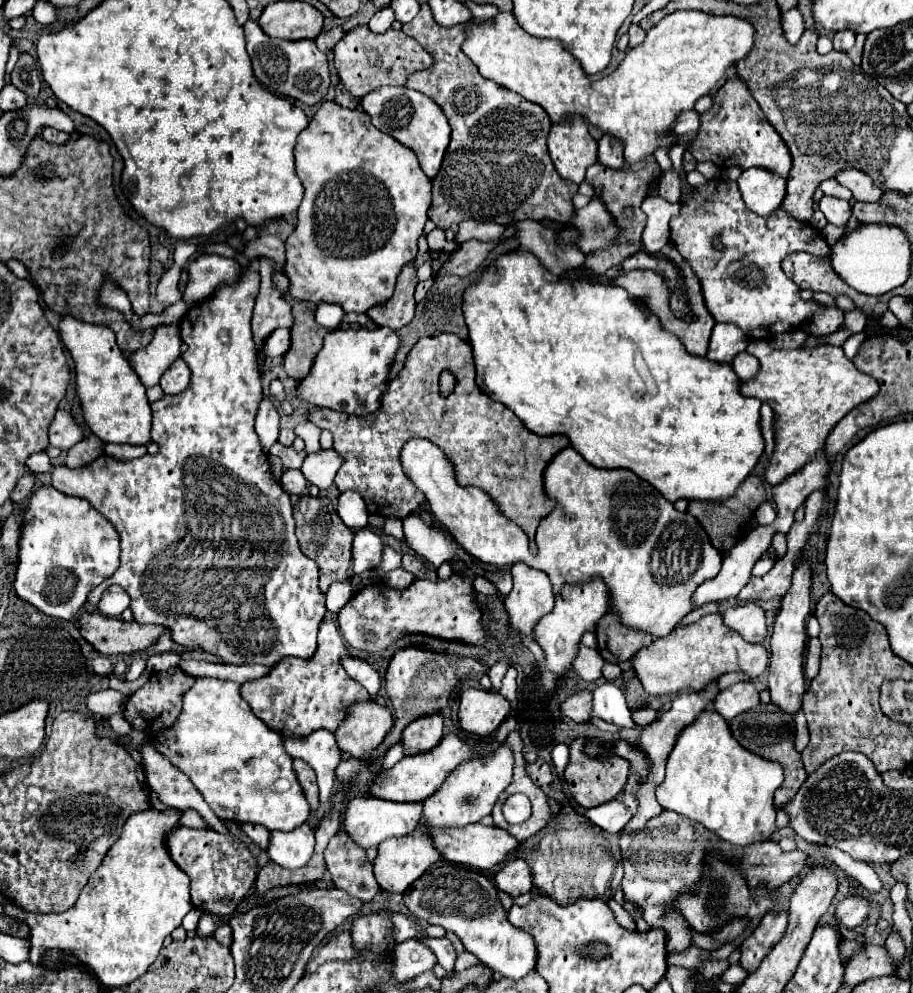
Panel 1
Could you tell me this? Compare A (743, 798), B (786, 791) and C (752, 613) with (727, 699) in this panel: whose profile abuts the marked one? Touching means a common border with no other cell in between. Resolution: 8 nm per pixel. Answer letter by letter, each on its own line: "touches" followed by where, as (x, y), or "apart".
A: touches (719, 714)
B: touches (745, 711)
C: apart

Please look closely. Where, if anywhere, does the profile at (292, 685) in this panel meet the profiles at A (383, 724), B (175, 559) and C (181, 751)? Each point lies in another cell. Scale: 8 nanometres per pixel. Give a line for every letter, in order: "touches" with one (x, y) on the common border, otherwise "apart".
A: touches (346, 711)
B: touches (302, 657)
C: touches (256, 715)

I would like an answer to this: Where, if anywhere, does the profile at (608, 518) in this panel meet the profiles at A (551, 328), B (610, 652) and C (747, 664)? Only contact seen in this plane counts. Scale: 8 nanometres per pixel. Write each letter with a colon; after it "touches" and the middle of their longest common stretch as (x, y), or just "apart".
A: touches (621, 468)
B: touches (627, 626)
C: touches (665, 635)

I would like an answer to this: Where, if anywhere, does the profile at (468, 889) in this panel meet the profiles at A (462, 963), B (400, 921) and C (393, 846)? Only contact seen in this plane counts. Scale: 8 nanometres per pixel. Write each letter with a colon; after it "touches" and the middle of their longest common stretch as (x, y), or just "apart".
A: touches (473, 955)
B: touches (435, 925)
C: touches (421, 875)

